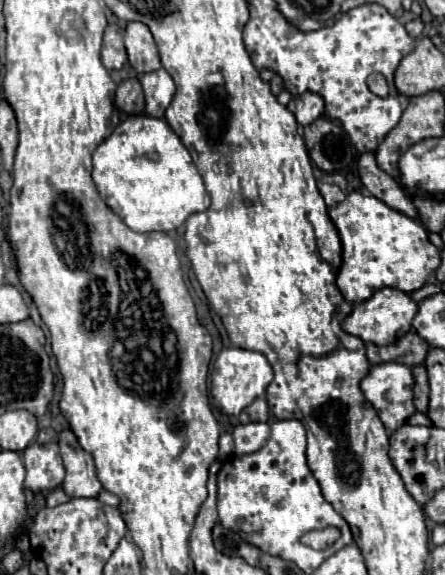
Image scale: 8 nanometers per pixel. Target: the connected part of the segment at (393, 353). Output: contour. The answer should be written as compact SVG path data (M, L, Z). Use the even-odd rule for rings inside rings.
M409 331L407 335L403 335L401 339L397 339L391 345L385 345L385 347L367 343L365 351L367 351L367 359L369 359L371 365L385 363L385 361L395 361L395 363L415 367L415 365L421 365L425 361L427 341L421 339L417 333Z

